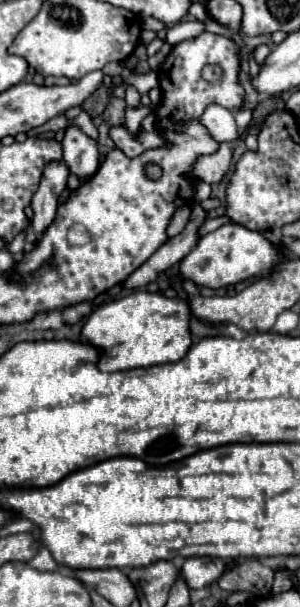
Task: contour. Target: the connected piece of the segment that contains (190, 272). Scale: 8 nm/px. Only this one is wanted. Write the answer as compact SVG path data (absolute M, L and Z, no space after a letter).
M229 223L229 225L219 227L213 233L203 235L197 241L195 249L181 261L179 273L185 279L193 281L195 285L219 289L219 287L239 283L247 277L269 273L269 269L275 265L277 259L279 259L277 247L273 243L269 243L261 233L251 231L251 229L237 225L237 223Z

